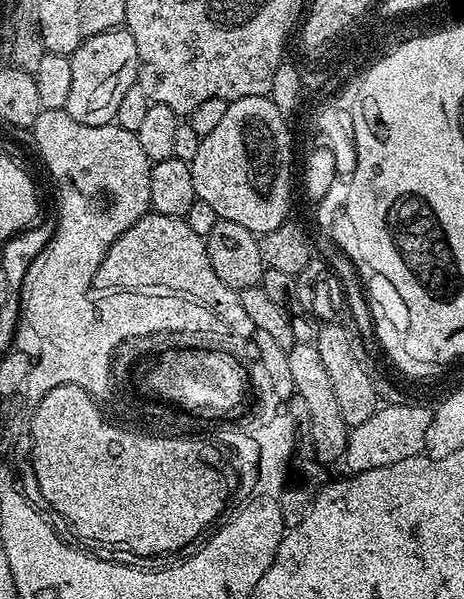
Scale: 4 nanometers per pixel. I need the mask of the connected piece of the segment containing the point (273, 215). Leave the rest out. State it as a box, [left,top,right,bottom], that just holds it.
[190,96,292,236]

